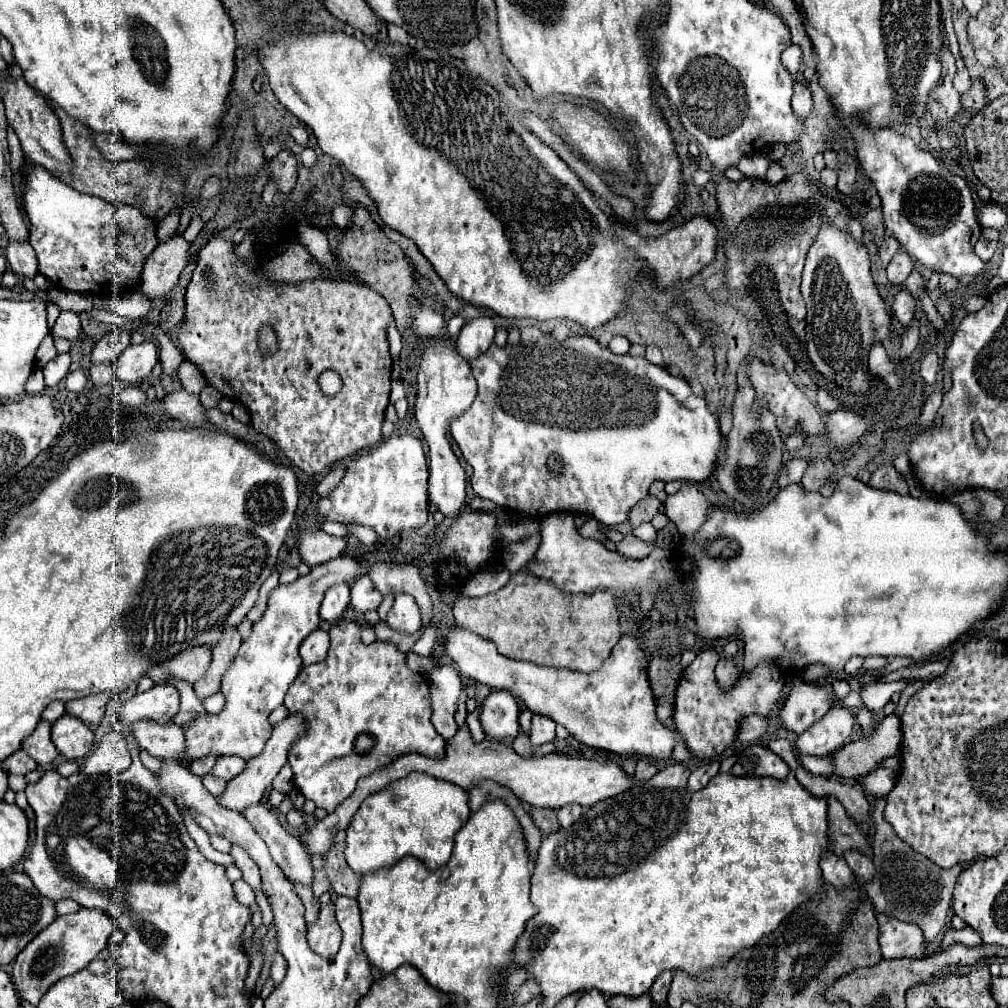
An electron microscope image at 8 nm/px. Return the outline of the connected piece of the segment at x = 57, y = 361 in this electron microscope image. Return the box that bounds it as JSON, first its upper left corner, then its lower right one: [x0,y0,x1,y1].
[43,353,71,387]

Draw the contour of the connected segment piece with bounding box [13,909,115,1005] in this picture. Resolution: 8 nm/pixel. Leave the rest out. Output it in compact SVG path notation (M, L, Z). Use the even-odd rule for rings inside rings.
M81 909L75 915L57 917L55 923L51 923L47 929L43 929L17 955L15 965L13 965L13 983L15 983L21 999L29 1001L31 1005L37 1005L53 983L85 969L97 957L97 953L101 953L107 947L109 937L115 929L115 925L111 921L113 919L107 917L105 911Z

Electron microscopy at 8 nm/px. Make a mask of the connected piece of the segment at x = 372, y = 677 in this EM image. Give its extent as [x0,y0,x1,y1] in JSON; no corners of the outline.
[285,621,445,811]

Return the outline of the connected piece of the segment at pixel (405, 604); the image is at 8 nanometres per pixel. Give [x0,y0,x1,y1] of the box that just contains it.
[387,595,421,633]

